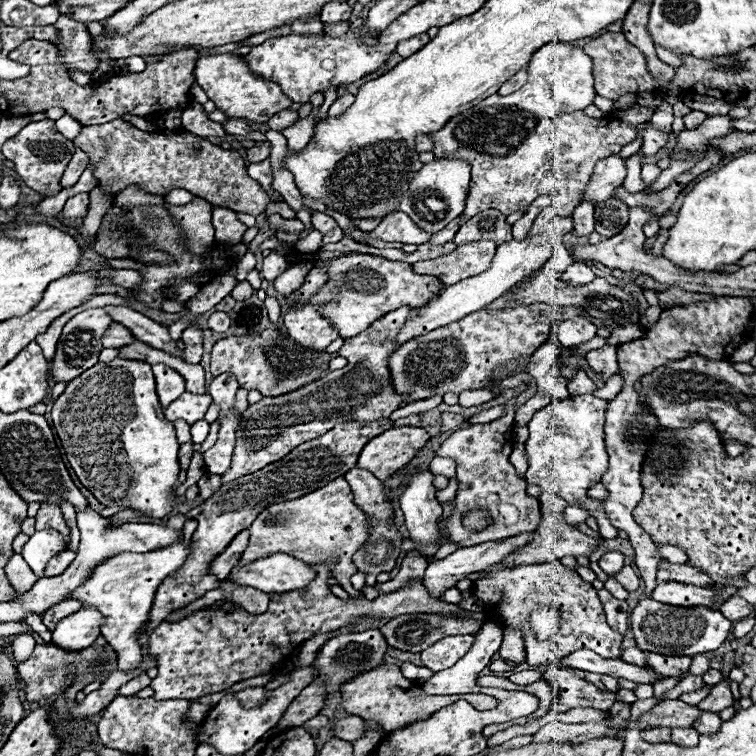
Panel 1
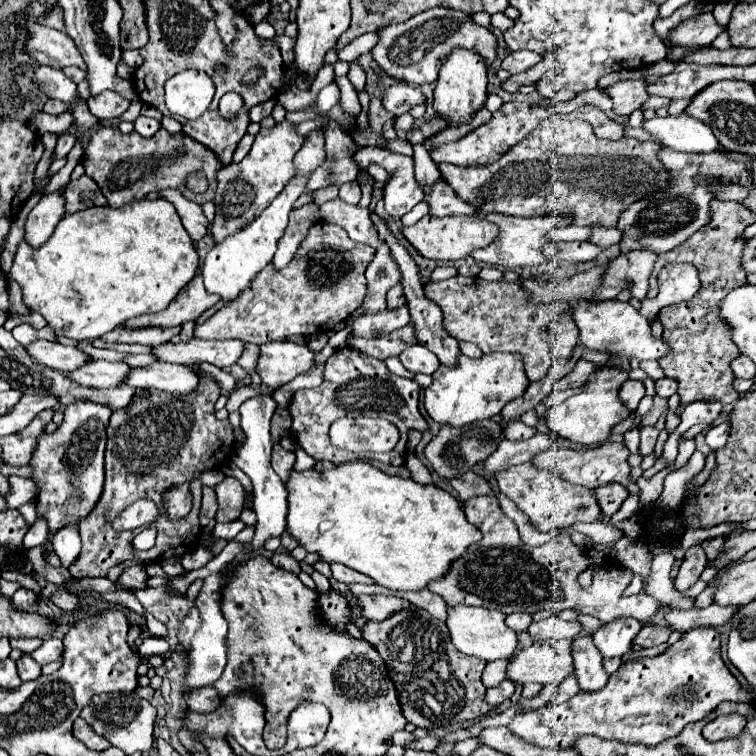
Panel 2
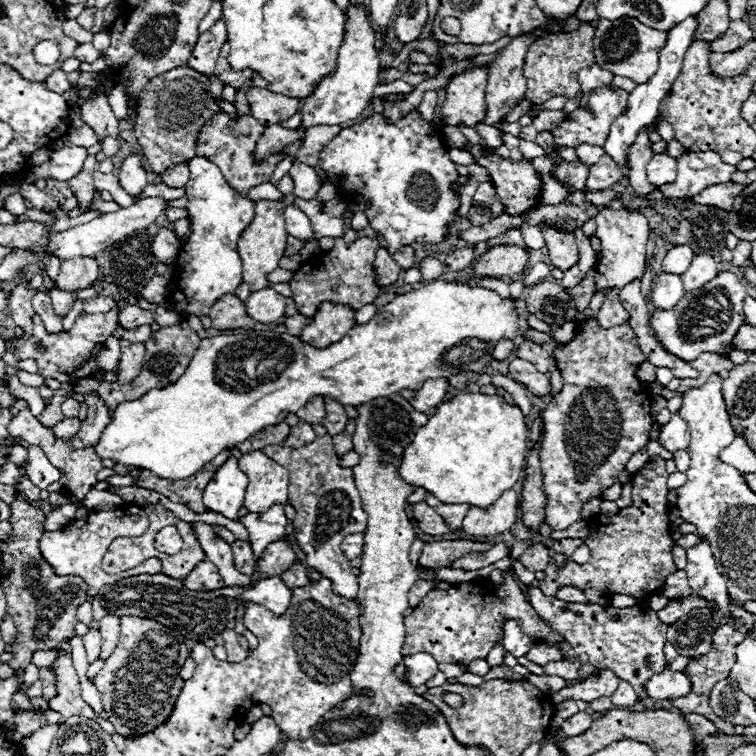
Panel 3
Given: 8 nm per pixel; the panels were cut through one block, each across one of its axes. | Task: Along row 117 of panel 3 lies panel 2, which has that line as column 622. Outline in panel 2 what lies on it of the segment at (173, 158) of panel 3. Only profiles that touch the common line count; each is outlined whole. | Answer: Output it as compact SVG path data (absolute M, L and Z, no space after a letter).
M552 116L490 166L464 168L442 162L438 168L456 196L472 204L482 218L488 214L552 214L574 216L576 226L600 224L614 228L630 204L676 184L658 158L660 148L658 142L640 142L628 136L616 142L598 140L588 122Z

